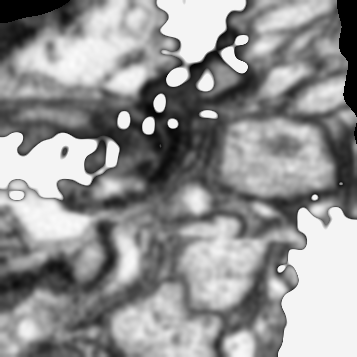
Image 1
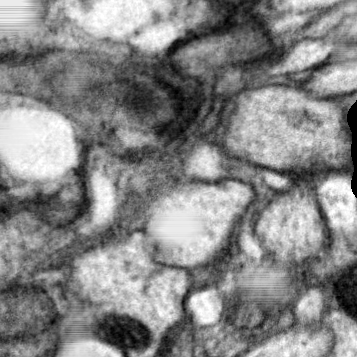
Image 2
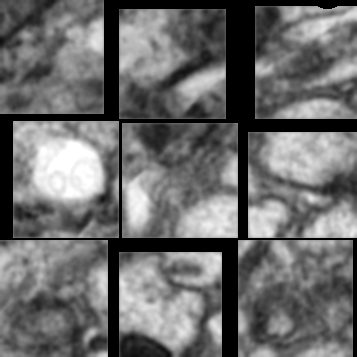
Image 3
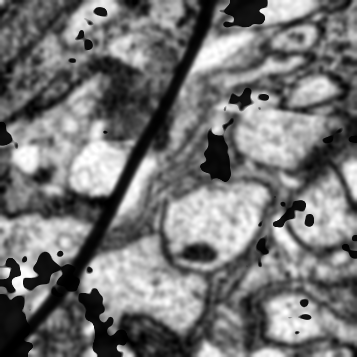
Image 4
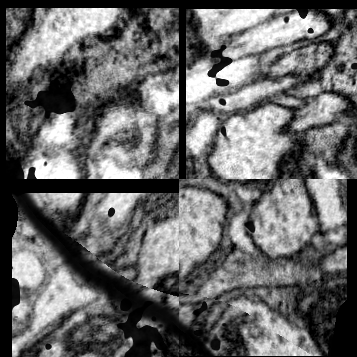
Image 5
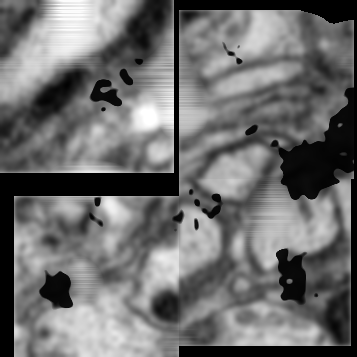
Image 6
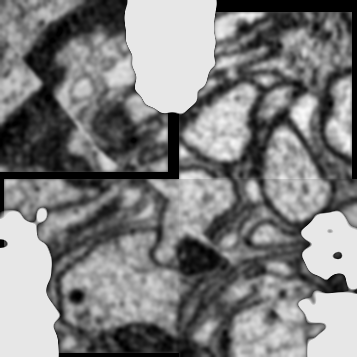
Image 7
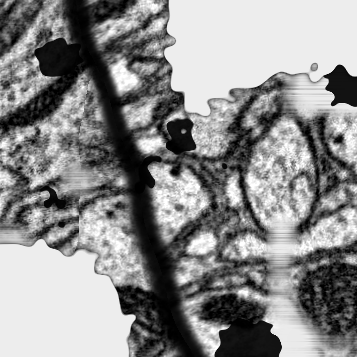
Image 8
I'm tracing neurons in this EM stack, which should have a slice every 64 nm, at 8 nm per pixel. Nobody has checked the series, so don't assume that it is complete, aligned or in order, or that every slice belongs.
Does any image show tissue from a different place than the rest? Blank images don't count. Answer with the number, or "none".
none

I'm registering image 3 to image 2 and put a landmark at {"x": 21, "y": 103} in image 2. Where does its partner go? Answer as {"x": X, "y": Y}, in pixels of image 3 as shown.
{"x": 48, "y": 131}

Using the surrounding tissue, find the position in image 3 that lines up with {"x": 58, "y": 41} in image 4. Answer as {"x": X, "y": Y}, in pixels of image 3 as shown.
{"x": 36, "y": 33}

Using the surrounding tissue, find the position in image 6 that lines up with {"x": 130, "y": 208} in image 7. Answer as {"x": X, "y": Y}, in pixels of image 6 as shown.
{"x": 109, "y": 252}

